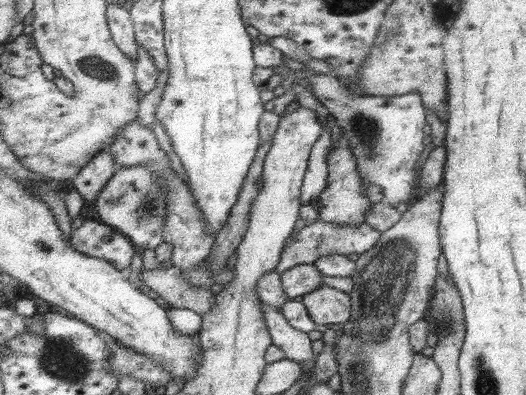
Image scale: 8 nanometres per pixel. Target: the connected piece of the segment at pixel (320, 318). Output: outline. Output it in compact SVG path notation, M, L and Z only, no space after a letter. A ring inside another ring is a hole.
M322 286L301 300L308 309L312 320L320 327L341 328L348 323L352 314L352 296L342 290Z

